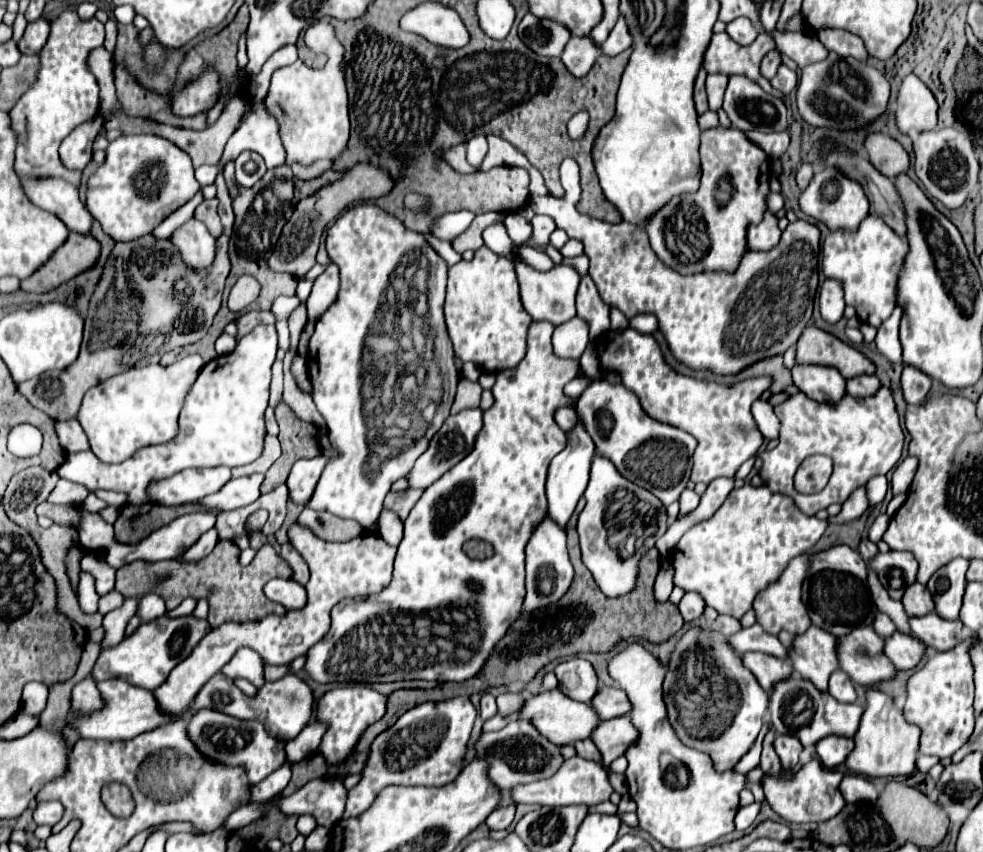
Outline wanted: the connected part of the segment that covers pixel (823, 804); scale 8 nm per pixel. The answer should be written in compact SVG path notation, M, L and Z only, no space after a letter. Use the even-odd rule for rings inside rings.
M810 759L788 779L764 775L762 789L764 789L766 801L770 803L770 807L788 823L810 823L810 821L822 823L826 819L832 819L834 815L838 815L838 811L842 811L842 807L846 805L844 797L840 795L840 789L838 789L842 775L844 773L840 769L822 767L822 763L818 759Z

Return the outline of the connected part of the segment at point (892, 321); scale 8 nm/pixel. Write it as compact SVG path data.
M896 307L892 311L892 315L878 327L878 333L876 333L876 339L874 339L878 353L882 357L886 357L890 363L902 361L902 345L898 341L900 317L902 317L902 309Z

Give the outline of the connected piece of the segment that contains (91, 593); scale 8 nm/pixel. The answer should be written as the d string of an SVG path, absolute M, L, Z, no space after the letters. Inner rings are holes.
M80 573L80 585L78 585L78 603L84 613L96 613L98 611L98 599L100 595L94 589L94 577L88 573Z

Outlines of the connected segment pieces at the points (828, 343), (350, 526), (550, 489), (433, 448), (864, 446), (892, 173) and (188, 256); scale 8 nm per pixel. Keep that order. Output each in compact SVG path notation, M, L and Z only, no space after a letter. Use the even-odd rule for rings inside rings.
M808 325L796 343L796 363L830 365L844 377L874 375L874 365L860 351L842 343L834 335Z
M304 509L300 513L300 523L310 527L318 537L326 541L349 541L361 535L364 529L354 520L342 519L336 515L330 515L326 511L314 511L314 509Z
M578 417L578 427L574 427L574 431L566 433L566 449L562 449L550 463L550 471L548 471L548 483L546 483L546 497L548 497L548 513L550 517L566 527L570 515L574 513L574 507L578 503L578 499L582 497L586 485L588 485L588 471L590 471L590 461L594 457L594 441L590 439L590 435L586 433L586 429L582 427L582 419Z
M466 409L460 411L458 415L450 415L444 423L444 427L434 435L434 439L430 441L428 451L416 461L414 469L408 475L410 481L410 489L426 489L430 487L436 479L440 479L450 467L454 467L456 463L460 463L474 447L476 435L482 427L482 411L480 409Z
M886 385L866 399L844 395L838 403L818 403L802 393L790 395L784 403L774 407L780 419L780 443L772 450L760 453L763 461L759 475L772 492L789 495L794 505L804 515L814 515L832 503L842 503L848 495L862 487L874 475L886 475L900 459L904 435L898 423L898 413L894 407L892 393ZM824 453L834 461L834 473L826 489L814 495L802 495L794 487L794 473L804 457Z
M868 133L864 139L864 147L868 151L870 163L886 177L894 179L898 173L908 171L910 159L906 149L888 133Z
M190 219L182 227L178 227L172 235L172 241L180 249L184 263L190 267L208 267L214 261L216 239L208 233L206 225Z

